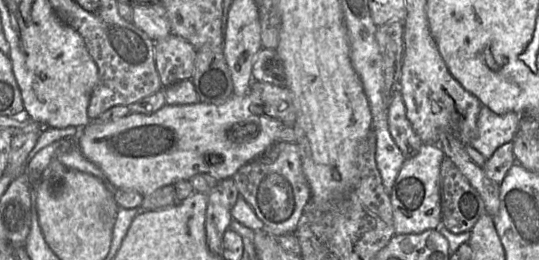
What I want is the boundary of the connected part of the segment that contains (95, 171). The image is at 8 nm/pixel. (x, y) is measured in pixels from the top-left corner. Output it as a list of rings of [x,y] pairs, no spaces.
[[[73,126],[61,129],[44,127],[26,163],[25,173],[29,175],[32,187],[42,180],[42,173],[46,167],[51,162],[58,161],[68,169],[96,176],[112,193],[117,190],[102,170],[82,154],[78,143],[81,129]]]

